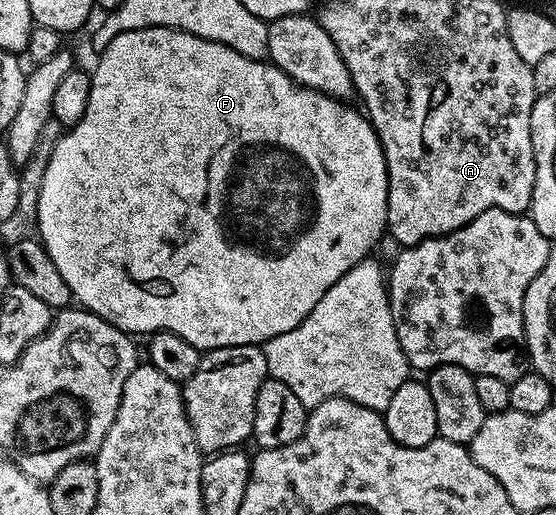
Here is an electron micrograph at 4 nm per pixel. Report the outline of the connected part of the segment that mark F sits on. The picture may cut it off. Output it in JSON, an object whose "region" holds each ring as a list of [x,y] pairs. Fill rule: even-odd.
{"region":[[[144,27],[127,33],[119,33],[115,37],[115,41],[111,41],[111,45],[107,45],[107,49],[100,52],[98,59],[101,60],[98,61],[97,68],[92,68],[91,71],[91,93],[87,101],[87,113],[83,113],[80,121],[64,132],[62,139],[55,146],[55,153],[52,154],[51,161],[48,162],[47,173],[44,174],[43,185],[40,186],[39,209],[35,224],[39,241],[47,249],[51,261],[55,261],[55,269],[59,269],[59,277],[63,277],[63,281],[67,281],[70,296],[84,310],[103,317],[103,321],[115,325],[130,337],[138,337],[137,335],[148,337],[154,331],[170,331],[183,337],[183,341],[187,341],[202,353],[214,351],[220,347],[264,345],[271,337],[279,337],[299,326],[307,317],[307,313],[311,313],[311,309],[315,309],[315,305],[319,305],[319,297],[323,297],[323,293],[327,293],[327,289],[331,289],[331,285],[335,285],[335,281],[339,281],[339,277],[343,277],[343,273],[347,273],[359,260],[366,258],[372,252],[369,251],[372,247],[374,250],[380,244],[387,231],[385,225],[387,221],[387,185],[389,184],[387,165],[376,129],[358,108],[357,112],[353,107],[345,107],[349,105],[340,99],[332,99],[330,95],[325,95],[321,91],[302,87],[300,83],[287,77],[287,73],[283,73],[265,59],[243,57],[243,53],[235,53],[235,49],[231,49],[227,45],[207,41],[203,37],[195,37],[191,33],[170,27]]]}

